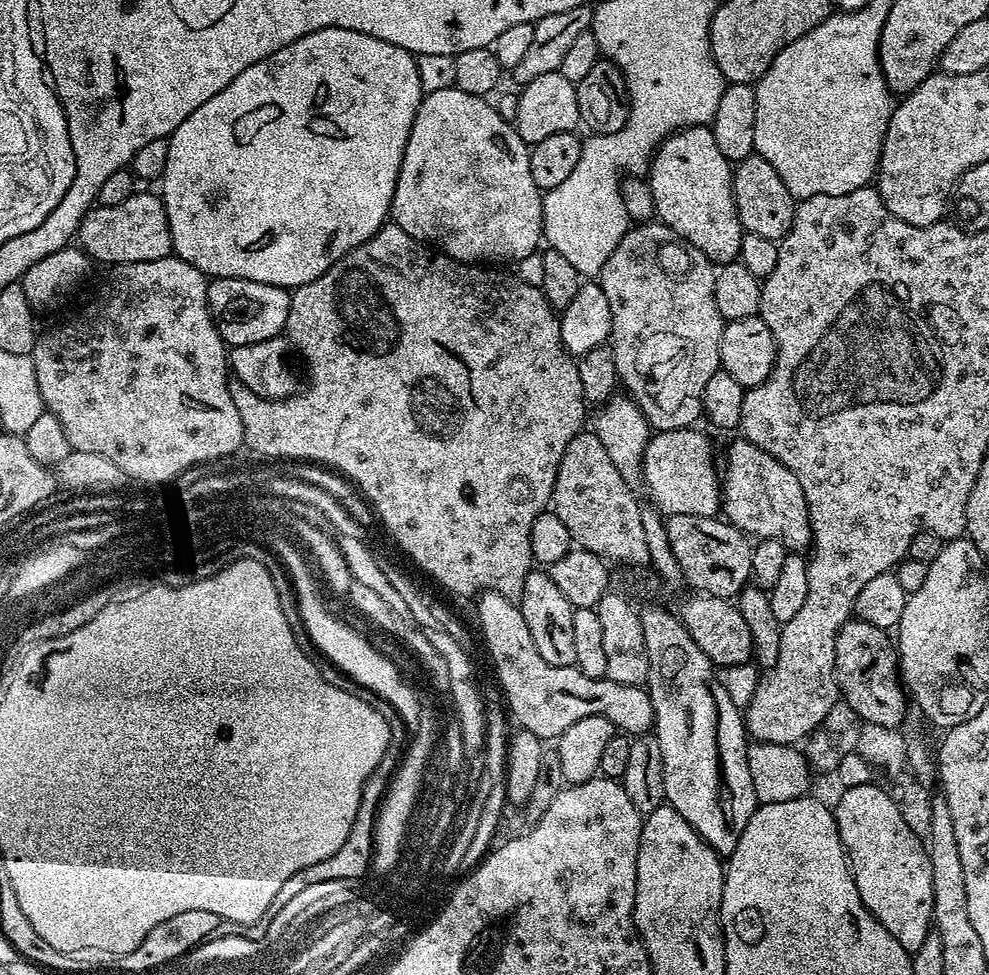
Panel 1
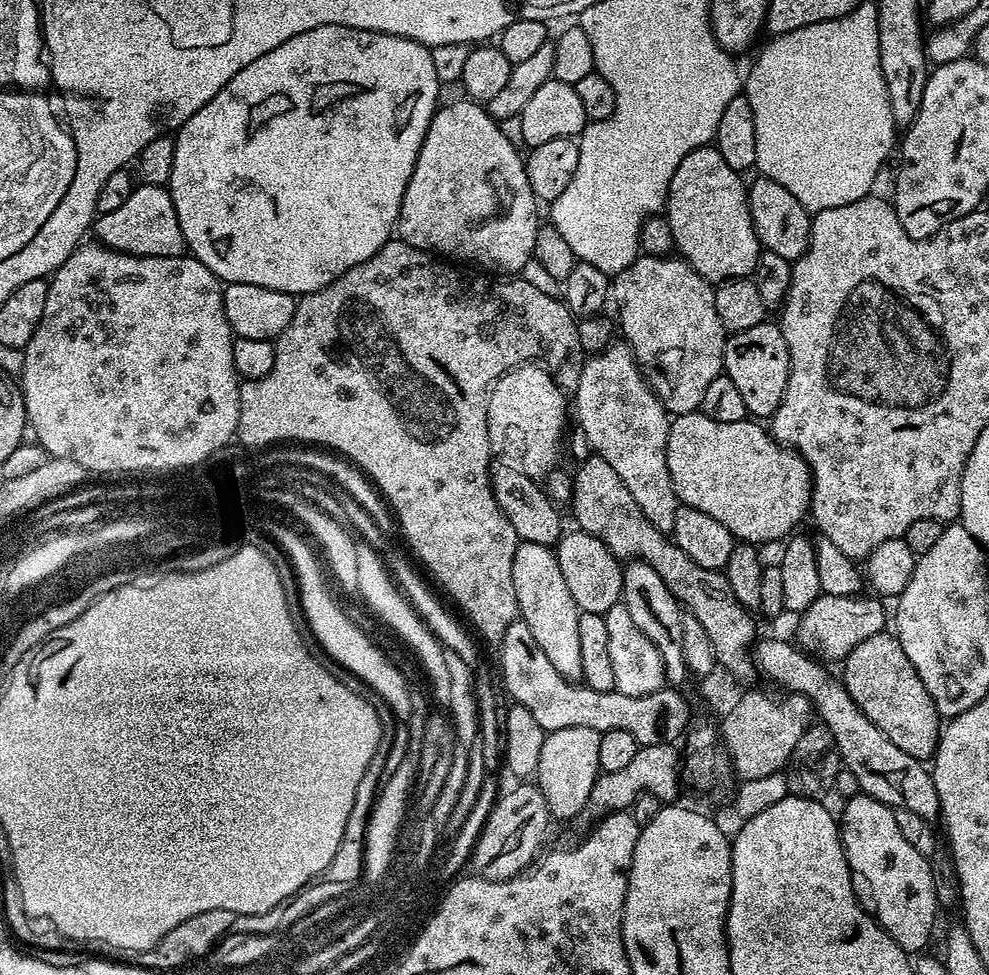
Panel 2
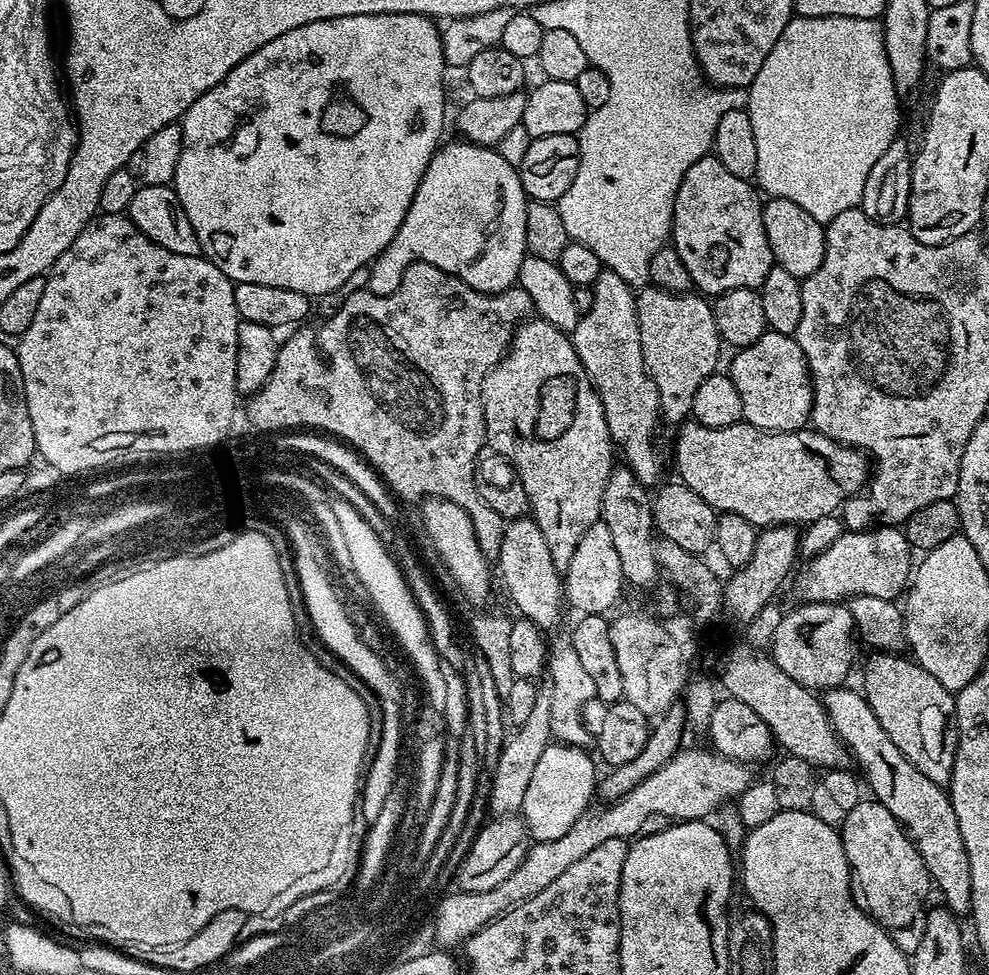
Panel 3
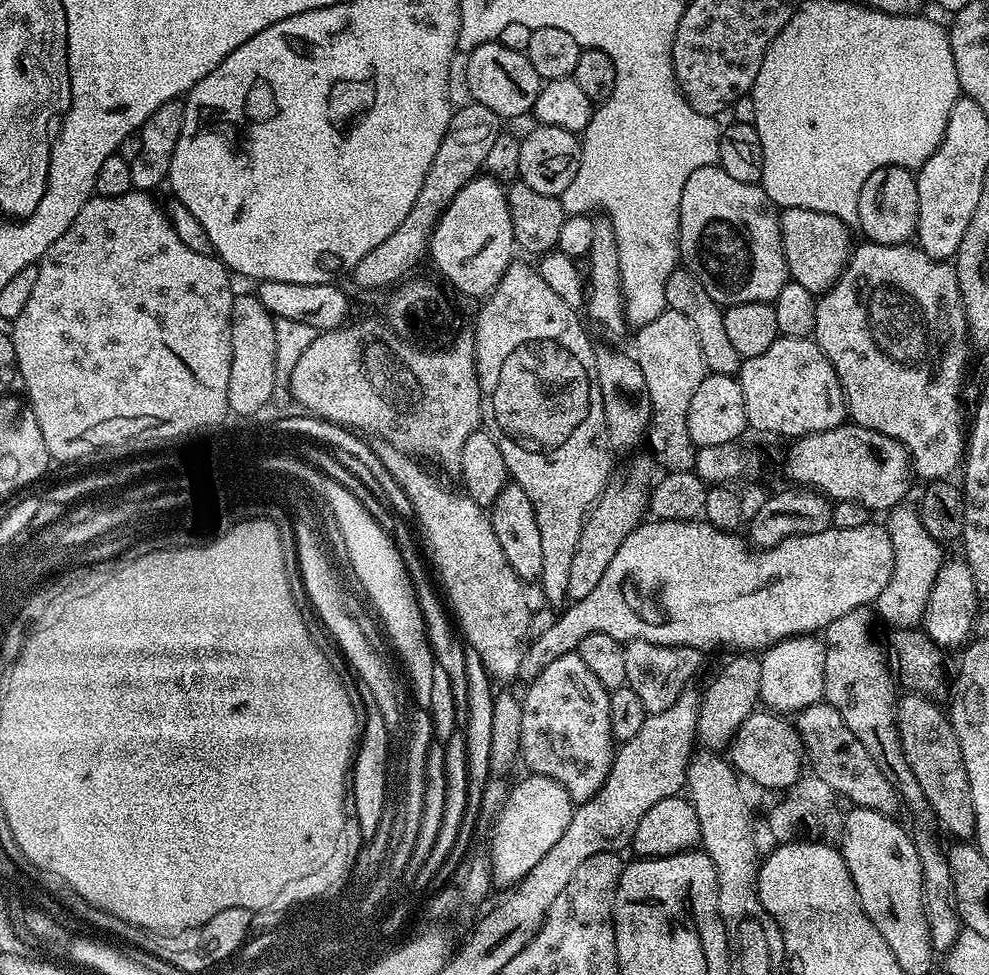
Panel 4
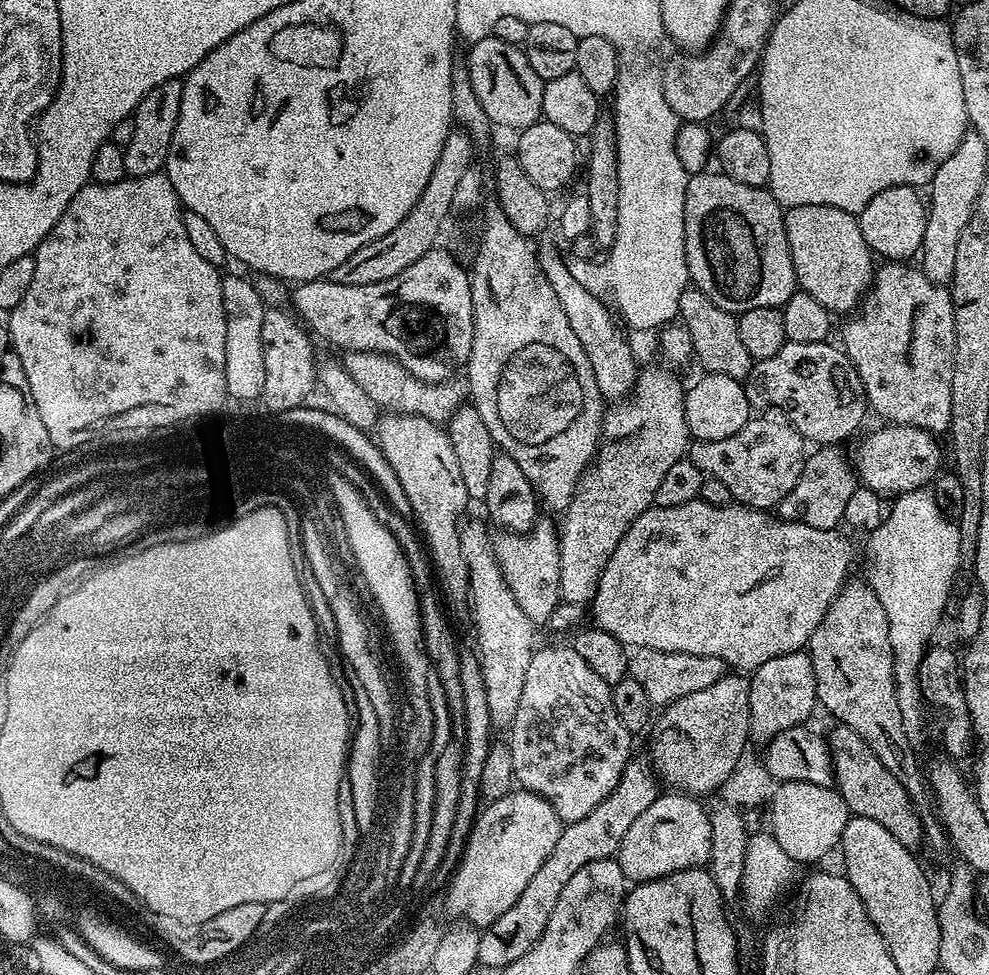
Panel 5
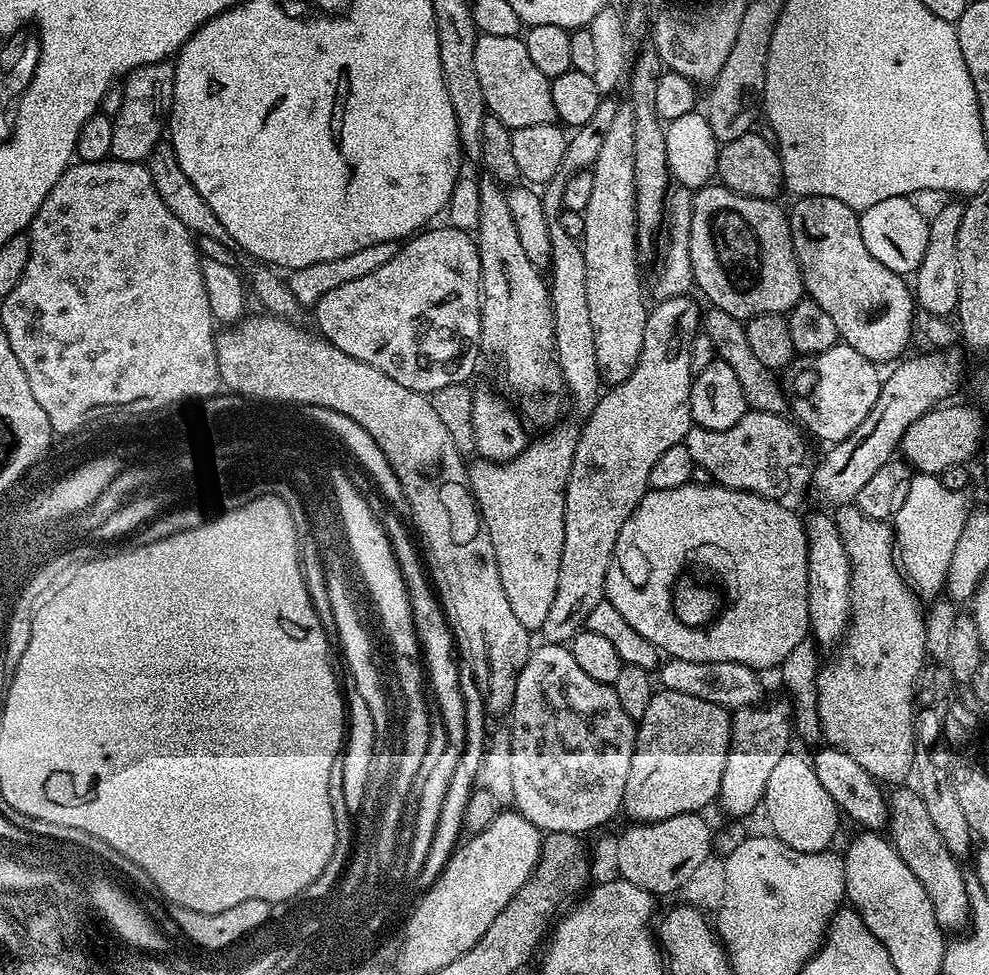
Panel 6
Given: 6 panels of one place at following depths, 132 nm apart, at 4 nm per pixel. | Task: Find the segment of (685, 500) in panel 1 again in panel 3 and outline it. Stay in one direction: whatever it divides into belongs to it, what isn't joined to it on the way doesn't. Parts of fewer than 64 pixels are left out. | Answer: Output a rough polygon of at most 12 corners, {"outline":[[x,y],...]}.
{"outline":[[684,422],[677,477],[757,530],[861,495],[870,460],[808,426]]}

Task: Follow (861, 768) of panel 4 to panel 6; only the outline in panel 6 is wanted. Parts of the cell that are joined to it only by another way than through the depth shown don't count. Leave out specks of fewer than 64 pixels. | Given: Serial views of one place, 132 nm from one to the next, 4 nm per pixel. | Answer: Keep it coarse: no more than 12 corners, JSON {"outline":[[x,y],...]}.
{"outline":[[915,787],[887,797],[887,831],[941,928],[967,929],[965,869]]}

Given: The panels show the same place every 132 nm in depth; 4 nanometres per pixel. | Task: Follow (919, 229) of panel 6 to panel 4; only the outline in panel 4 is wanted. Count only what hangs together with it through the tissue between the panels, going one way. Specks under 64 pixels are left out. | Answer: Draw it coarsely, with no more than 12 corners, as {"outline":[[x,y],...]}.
{"outline":[[913,169],[874,170],[858,194],[859,231],[873,244],[916,235]]}

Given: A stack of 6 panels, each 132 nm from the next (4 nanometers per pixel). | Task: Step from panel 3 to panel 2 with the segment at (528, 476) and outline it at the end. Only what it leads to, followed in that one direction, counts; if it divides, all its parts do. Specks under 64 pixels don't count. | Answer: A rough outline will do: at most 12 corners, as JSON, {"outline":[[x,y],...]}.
{"outline":[[525,362],[488,393],[499,464],[541,478],[570,420],[565,389]]}

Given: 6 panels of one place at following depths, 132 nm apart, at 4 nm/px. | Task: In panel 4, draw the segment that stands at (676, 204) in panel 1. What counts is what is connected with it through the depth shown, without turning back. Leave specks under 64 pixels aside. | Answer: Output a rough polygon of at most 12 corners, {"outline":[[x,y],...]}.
{"outline":[[716,164],[686,178],[680,255],[722,306],[775,302],[780,212]]}

